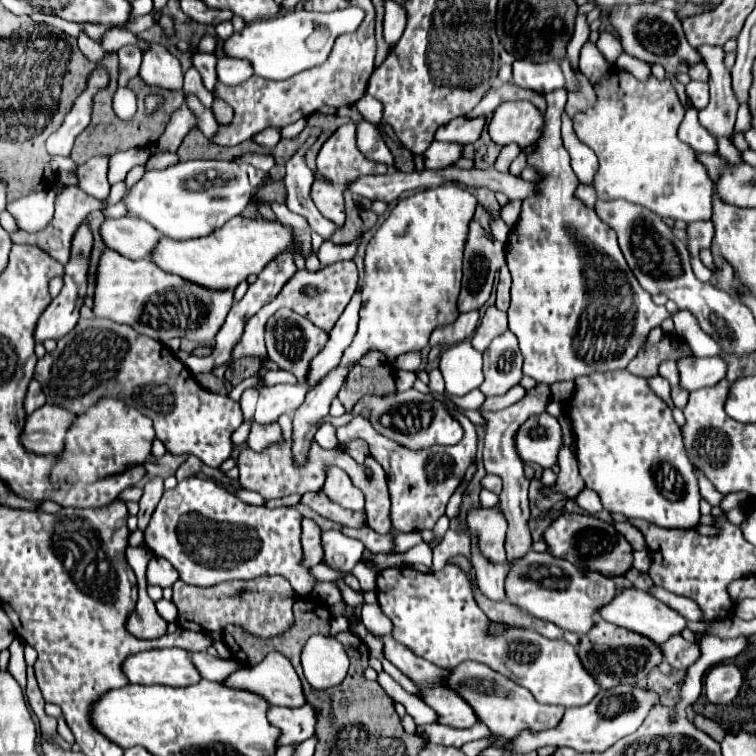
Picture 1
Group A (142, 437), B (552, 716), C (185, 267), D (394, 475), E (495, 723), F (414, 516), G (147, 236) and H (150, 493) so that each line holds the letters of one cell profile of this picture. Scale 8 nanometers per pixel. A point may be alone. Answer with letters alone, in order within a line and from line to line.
A
B E
C
D F
G
H

